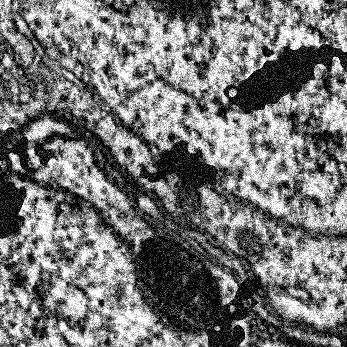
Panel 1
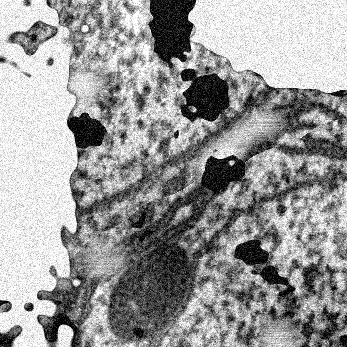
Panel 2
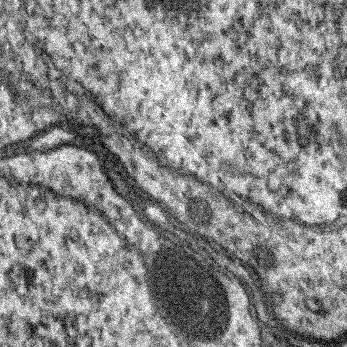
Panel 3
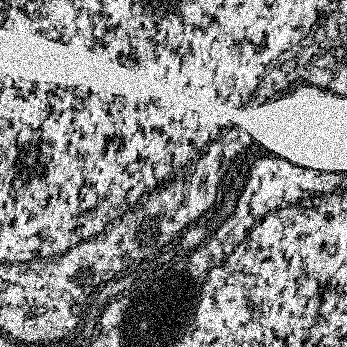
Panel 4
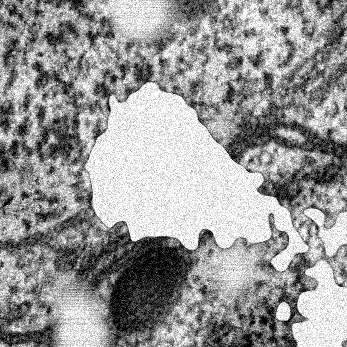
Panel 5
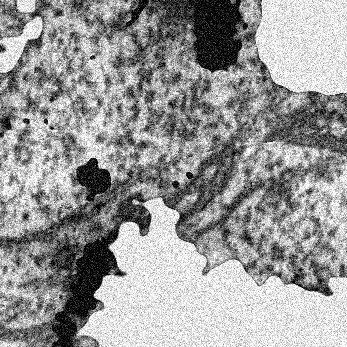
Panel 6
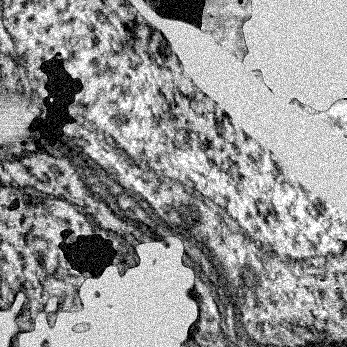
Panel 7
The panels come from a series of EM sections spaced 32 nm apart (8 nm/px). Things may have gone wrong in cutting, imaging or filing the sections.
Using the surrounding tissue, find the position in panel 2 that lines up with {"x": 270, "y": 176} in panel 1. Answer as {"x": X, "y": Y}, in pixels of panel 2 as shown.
{"x": 93, "y": 167}

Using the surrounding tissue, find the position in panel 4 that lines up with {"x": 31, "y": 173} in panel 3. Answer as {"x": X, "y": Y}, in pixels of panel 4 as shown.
{"x": 318, "y": 186}

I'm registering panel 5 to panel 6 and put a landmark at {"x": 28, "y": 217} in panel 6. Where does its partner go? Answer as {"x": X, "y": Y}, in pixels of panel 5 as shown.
{"x": 29, "y": 221}

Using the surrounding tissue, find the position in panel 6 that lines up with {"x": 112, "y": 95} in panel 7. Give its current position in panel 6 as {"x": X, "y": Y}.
{"x": 250, "y": 86}

